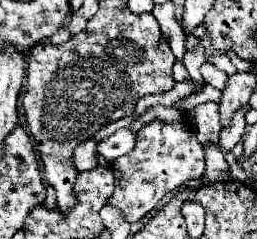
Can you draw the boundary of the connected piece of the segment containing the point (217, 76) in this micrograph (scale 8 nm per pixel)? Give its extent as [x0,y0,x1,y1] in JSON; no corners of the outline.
[201,68,229,90]

